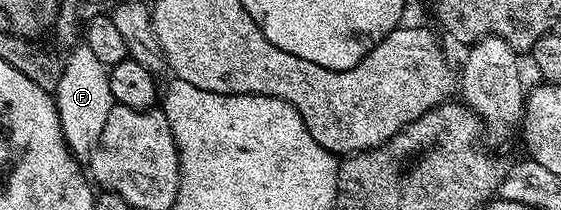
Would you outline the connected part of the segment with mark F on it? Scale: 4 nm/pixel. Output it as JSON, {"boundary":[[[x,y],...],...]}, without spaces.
{"boundary":[[[78,42],[70,54],[65,55],[54,97],[63,136],[70,152],[78,158],[87,157],[98,145],[100,134],[103,133],[115,102],[108,66],[100,62],[100,58],[84,42]]]}

